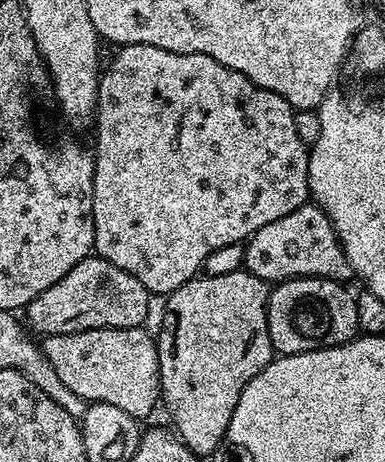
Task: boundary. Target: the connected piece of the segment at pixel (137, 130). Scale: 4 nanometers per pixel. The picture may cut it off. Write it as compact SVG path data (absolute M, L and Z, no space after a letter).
M124 45L114 50L115 58L106 62L99 78L97 103L93 125L95 129L95 174L93 175L93 227L95 228L94 252L105 258L113 267L129 271L146 287L147 292L172 293L185 282L194 279L202 270L207 256L227 244L240 244L257 232L265 223L297 211L297 207L308 204L307 154L308 146L297 135L296 110L281 95L265 91L254 85L245 75L217 63L209 55L200 53L174 53L152 45Z

